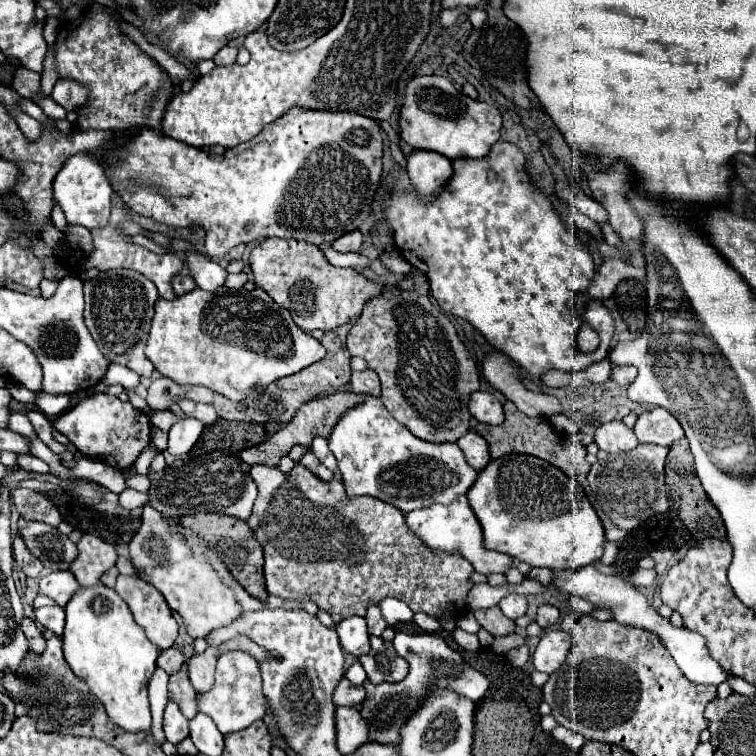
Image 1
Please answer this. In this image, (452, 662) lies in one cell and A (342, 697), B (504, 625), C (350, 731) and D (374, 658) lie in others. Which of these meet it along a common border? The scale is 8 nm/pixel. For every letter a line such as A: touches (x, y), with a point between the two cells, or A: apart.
A: touches (365, 694)
B: apart
C: touches (366, 724)
D: touches (386, 682)

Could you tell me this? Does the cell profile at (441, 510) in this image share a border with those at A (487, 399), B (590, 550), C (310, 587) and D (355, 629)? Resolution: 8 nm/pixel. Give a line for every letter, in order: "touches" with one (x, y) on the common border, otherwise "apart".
A: apart
B: touches (482, 532)
C: touches (436, 550)
D: apart

